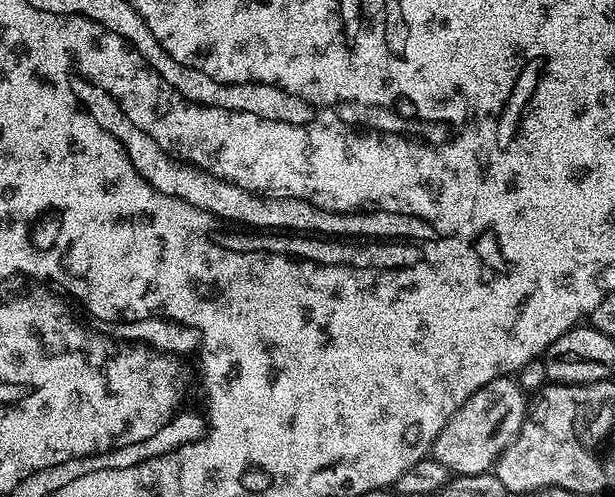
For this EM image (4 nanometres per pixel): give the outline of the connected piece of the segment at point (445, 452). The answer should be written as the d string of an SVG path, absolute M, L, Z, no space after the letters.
M504 377L489 381L473 397L449 417L449 421L430 447L435 462L445 465L452 476L482 475L490 472L493 460L504 446L514 439L521 429L523 417L527 414L528 400L514 378Z

